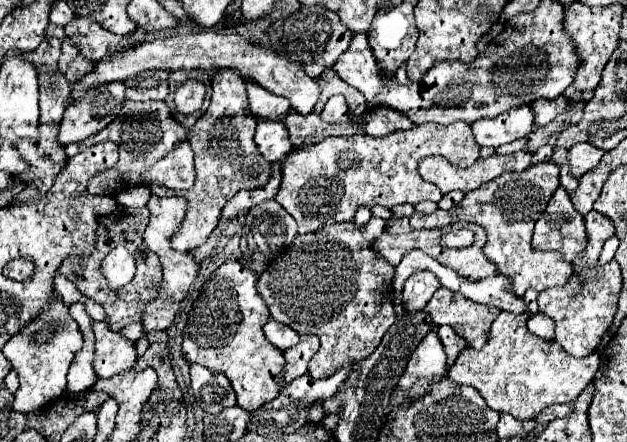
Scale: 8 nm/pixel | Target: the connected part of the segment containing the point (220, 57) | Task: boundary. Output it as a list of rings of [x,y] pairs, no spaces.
[[[201,31],[201,33],[187,33],[187,35],[175,35],[175,37],[165,37],[165,39],[155,39],[155,41],[145,41],[137,45],[135,49],[129,49],[125,53],[113,55],[111,59],[103,59],[103,63],[95,65],[95,71],[87,75],[87,79],[81,79],[79,83],[73,85],[71,99],[81,97],[83,91],[97,87],[101,83],[111,83],[111,81],[123,81],[127,77],[133,77],[145,69],[223,69],[231,67],[237,69],[241,77],[249,77],[267,91],[281,95],[291,101],[291,107],[297,109],[301,115],[307,115],[313,111],[313,105],[317,103],[319,97],[319,85],[315,79],[311,79],[301,65],[289,61],[285,55],[279,55],[259,43],[253,43],[251,39],[243,39],[239,35],[223,35],[215,31]]]

